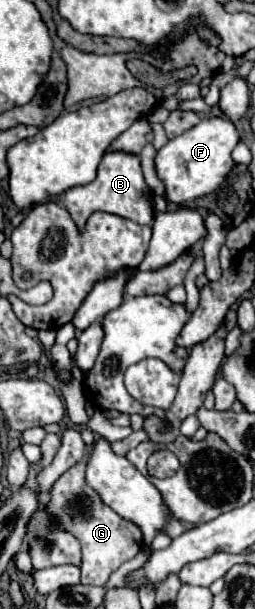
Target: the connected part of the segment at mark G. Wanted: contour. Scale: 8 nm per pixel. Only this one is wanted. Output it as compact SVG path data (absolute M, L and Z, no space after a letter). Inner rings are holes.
M79 461L69 471L65 471L51 489L49 511L61 519L63 527L69 529L83 547L81 563L81 583L83 585L103 585L113 571L117 571L127 559L135 557L141 549L143 535L141 529L119 517L111 507L107 507L99 495L85 483L85 463Z

